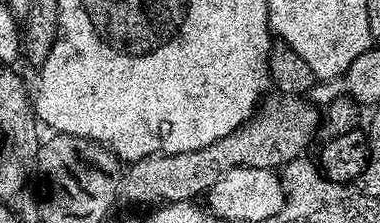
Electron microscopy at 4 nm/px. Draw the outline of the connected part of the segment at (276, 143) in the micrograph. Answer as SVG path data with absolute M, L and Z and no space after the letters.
M284 96L266 98L237 131L231 132L225 139L211 143L209 147L201 148L196 152L169 153L146 156L145 159L132 162L125 170L120 185L120 198L129 203L171 203L179 200L194 200L197 195L202 196L211 189L225 171L237 166L257 167L258 169L281 169L293 159L304 156L307 147L316 140L322 120L320 110L312 103L298 98Z

